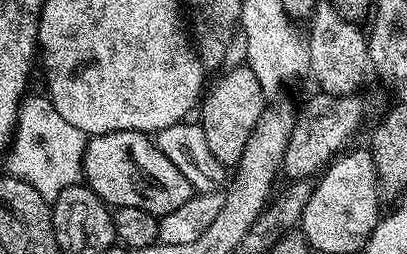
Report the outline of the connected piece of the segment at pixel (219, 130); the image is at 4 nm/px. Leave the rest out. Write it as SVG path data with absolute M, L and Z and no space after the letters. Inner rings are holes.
M246 67L227 69L215 81L215 86L206 90L201 101L203 118L201 124L205 131L205 140L209 142L209 151L225 167L238 166L241 155L245 155L245 143L249 143L251 133L257 123L263 120L265 94L261 83L253 71Z

